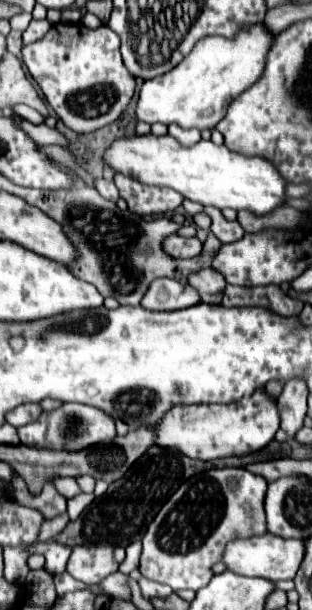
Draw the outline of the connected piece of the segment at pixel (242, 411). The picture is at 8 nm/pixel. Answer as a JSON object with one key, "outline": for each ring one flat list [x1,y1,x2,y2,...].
{"outline":[[264,388,254,390,238,402,230,404,182,404,170,408,156,426,150,430,156,436,156,444,164,448,176,448,194,460,216,460,226,456,244,456,264,448,274,440,280,428,280,414,276,398,266,394]]}

